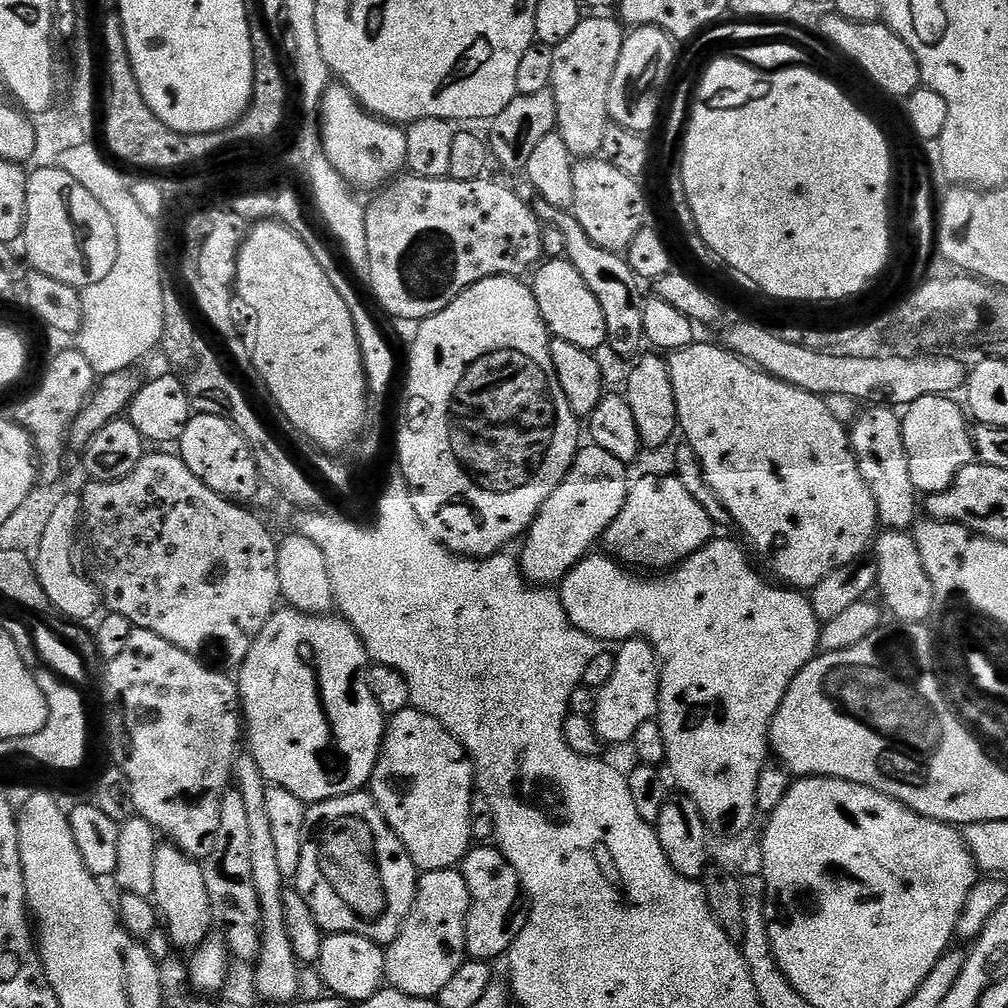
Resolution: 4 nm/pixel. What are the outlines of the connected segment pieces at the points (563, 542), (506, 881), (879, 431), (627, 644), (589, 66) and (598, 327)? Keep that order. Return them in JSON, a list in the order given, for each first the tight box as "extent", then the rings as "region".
[{"extent":[518,446,630,586],"region":[[[595,446],[581,447],[566,478],[558,490],[550,494],[526,533],[524,549],[518,555],[525,580],[536,586],[555,585],[589,555],[588,547],[603,537],[626,502],[630,479],[624,468],[627,468],[625,461],[614,458],[614,454],[606,450]]]},{"extent":[462,846,530,962],"region":[[[496,846],[473,847],[462,861],[462,871],[472,895],[466,918],[467,955],[474,960],[496,962],[528,925],[530,905],[520,887],[520,876]]]},{"extent":[850,406,918,531],"region":[[[868,406],[850,425],[852,453],[856,455],[858,470],[870,486],[870,494],[876,503],[876,519],[879,527],[890,531],[911,529],[918,519],[918,493],[914,478],[910,478],[910,462],[904,445],[902,420],[891,407]]]},{"extent":[596,638,660,745],"region":[[[639,638],[625,640],[619,645],[620,652],[615,653],[616,665],[614,674],[606,686],[598,689],[596,698],[596,733],[599,734],[601,741],[608,744],[627,745],[638,734],[638,726],[646,722],[656,720],[660,710],[660,657],[657,656],[655,648],[647,640]]]},{"extent":[550,15,626,158],"region":[[[588,15],[552,50],[554,74],[550,91],[556,107],[556,131],[576,158],[592,158],[602,153],[602,140],[610,123],[610,82],[614,82],[614,66],[618,66],[626,35],[625,25],[615,15]]]},{"extent":[530,258,608,353],"region":[[[548,258],[535,269],[530,287],[538,302],[538,310],[544,325],[555,339],[582,346],[582,350],[595,353],[596,348],[604,348],[608,343],[606,334],[606,314],[598,304],[598,298],[590,286],[582,280],[582,274],[566,258]]]}]

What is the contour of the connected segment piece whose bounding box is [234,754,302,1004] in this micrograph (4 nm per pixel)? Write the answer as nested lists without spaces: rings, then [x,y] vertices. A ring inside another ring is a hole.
[[[240,754],[236,758],[234,782],[246,802],[246,815],[250,821],[250,848],[254,858],[254,884],[258,890],[258,900],[262,910],[260,957],[254,962],[256,968],[256,992],[264,1000],[272,1004],[284,1004],[292,1000],[300,992],[301,965],[296,959],[290,934],[286,930],[284,917],[284,893],[286,878],[282,870],[278,870],[278,857],[274,846],[273,827],[270,826],[269,811],[266,810],[266,790],[269,785],[264,779],[262,770],[258,770],[258,762],[250,754]]]

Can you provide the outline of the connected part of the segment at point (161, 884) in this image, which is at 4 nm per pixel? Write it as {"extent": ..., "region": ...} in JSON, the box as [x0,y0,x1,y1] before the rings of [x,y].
{"extent":[151,842,214,950],"region":[[[171,842],[161,843],[154,854],[154,890],[151,899],[166,925],[173,949],[195,950],[213,931],[214,917],[210,894],[206,894],[206,878],[201,861],[193,860]]]}

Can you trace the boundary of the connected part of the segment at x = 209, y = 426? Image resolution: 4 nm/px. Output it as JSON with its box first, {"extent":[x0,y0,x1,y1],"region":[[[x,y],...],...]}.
{"extent":[178,412,262,502],"region":[[[200,412],[192,415],[178,441],[178,455],[198,479],[210,486],[210,490],[228,500],[248,502],[244,500],[254,499],[262,489],[259,466],[252,446],[227,416]]]}

